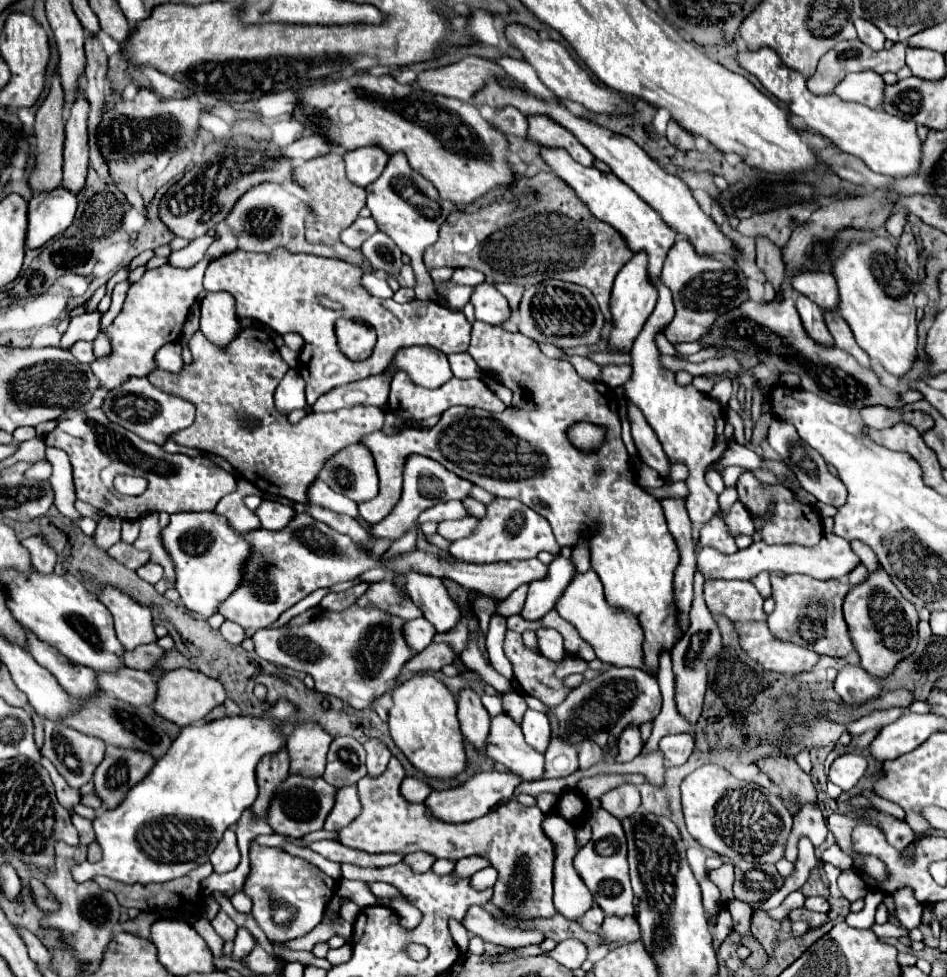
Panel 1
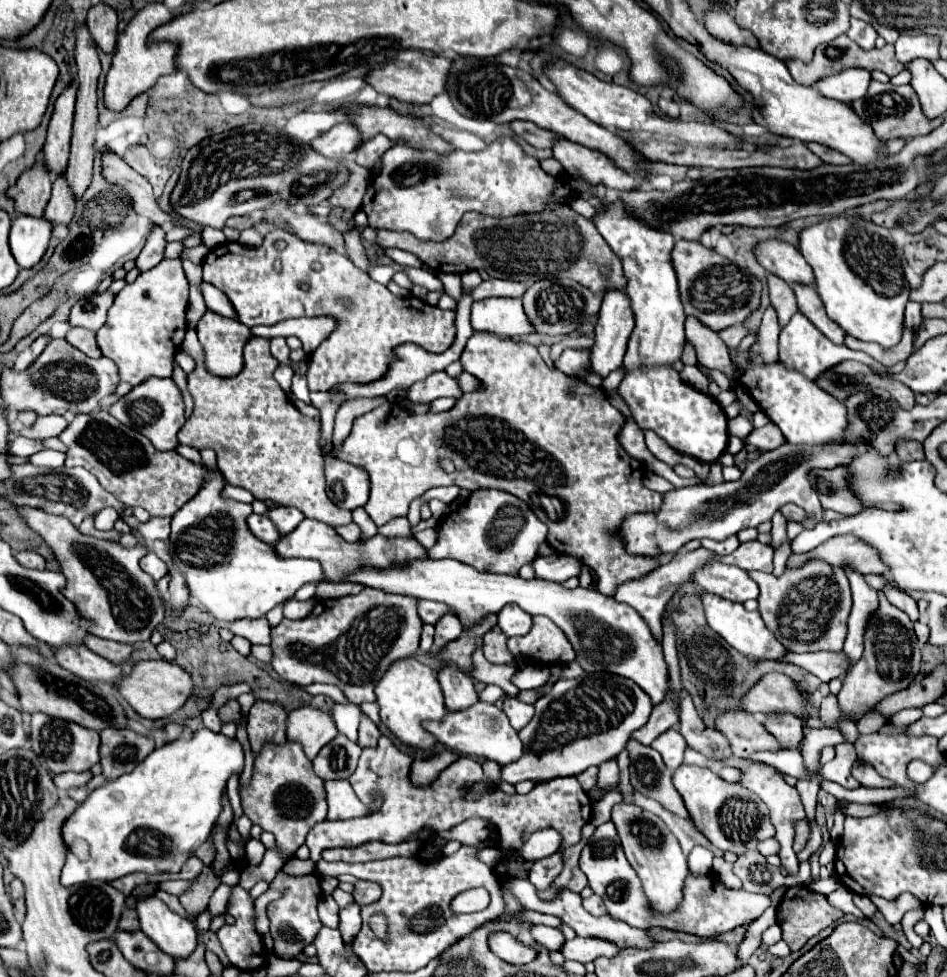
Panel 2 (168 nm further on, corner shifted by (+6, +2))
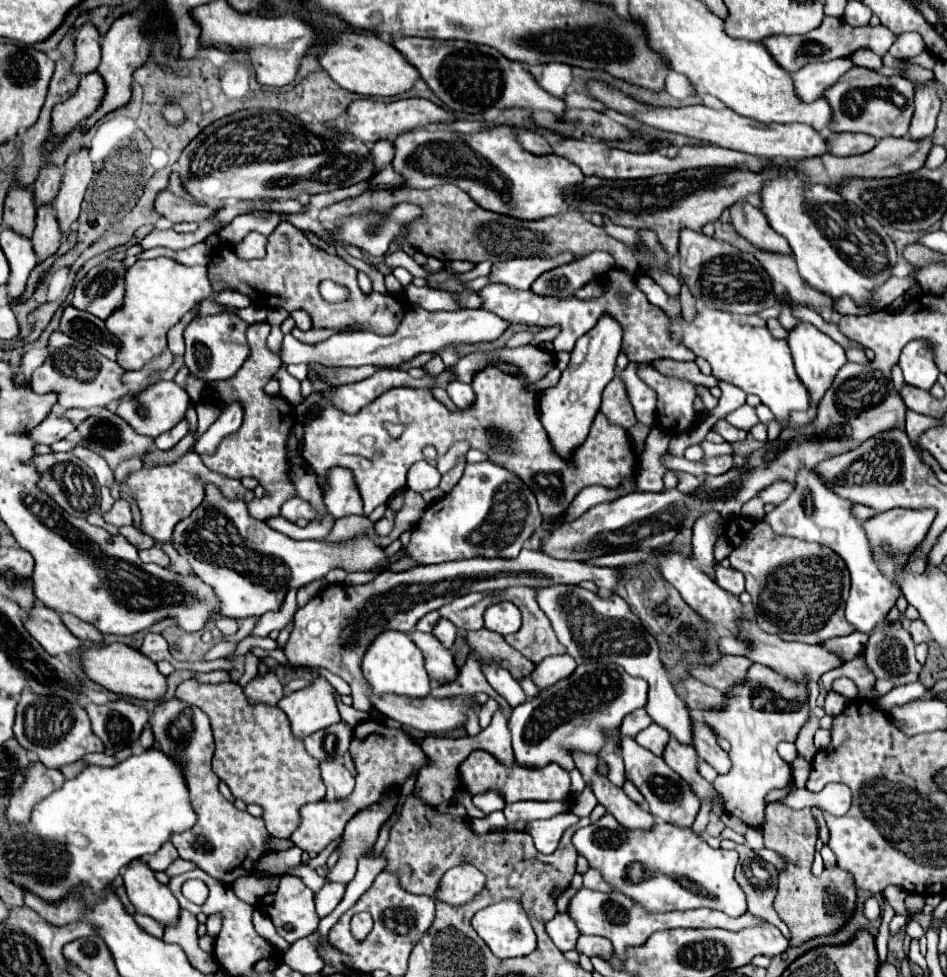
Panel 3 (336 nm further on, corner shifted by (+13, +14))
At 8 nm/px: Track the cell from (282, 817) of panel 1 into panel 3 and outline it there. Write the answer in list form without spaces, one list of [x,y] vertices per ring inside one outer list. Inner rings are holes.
[[[195,677],[183,681],[177,687],[177,697],[185,703],[199,707],[211,719],[213,735],[215,735],[215,757],[213,757],[213,773],[221,781],[227,783],[235,799],[255,803],[263,809],[263,821],[271,837],[291,837],[299,827],[299,809],[307,803],[317,803],[325,797],[325,785],[319,775],[319,761],[309,757],[301,739],[293,737],[289,719],[283,711],[269,705],[249,705],[243,689],[237,683],[199,683]]]

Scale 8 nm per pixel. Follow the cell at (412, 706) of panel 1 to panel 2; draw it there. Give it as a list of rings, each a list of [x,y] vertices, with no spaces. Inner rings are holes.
[[[404,657],[394,661],[394,665],[390,665],[390,669],[386,669],[386,673],[382,675],[382,679],[376,683],[376,699],[380,703],[380,717],[382,723],[406,745],[414,747],[414,749],[430,749],[436,739],[432,735],[428,735],[422,729],[422,721],[426,719],[442,719],[442,715],[446,715],[446,707],[444,707],[444,695],[440,689],[440,683],[436,679],[436,673],[420,663],[416,657]]]

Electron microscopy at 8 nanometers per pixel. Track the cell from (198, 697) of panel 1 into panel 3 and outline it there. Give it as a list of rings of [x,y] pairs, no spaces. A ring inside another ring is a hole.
[[[113,643],[99,649],[89,649],[81,655],[81,659],[89,679],[93,679],[95,683],[101,683],[105,689],[113,693],[133,697],[133,699],[159,701],[167,691],[167,677],[157,669],[157,665],[139,649],[133,649],[125,643]]]

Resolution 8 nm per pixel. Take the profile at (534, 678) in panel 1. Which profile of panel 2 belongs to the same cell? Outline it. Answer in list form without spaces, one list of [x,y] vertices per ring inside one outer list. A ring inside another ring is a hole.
[[[496,627],[484,635],[484,653],[486,653],[486,659],[496,665],[514,661],[512,653],[506,647],[506,635],[500,633]]]

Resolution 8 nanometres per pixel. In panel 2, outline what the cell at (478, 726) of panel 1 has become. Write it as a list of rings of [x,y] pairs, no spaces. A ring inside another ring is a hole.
[[[446,665],[438,671],[438,681],[442,687],[444,703],[448,711],[468,709],[478,701],[478,695],[472,685],[472,677],[454,665]]]

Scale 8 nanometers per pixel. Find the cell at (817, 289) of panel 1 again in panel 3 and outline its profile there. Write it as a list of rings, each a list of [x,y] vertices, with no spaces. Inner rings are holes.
[[[747,201],[731,207],[731,223],[735,231],[753,247],[777,255],[791,255],[787,241],[779,237],[779,233],[775,233],[771,225],[767,225],[767,217],[763,217],[763,213]]]

